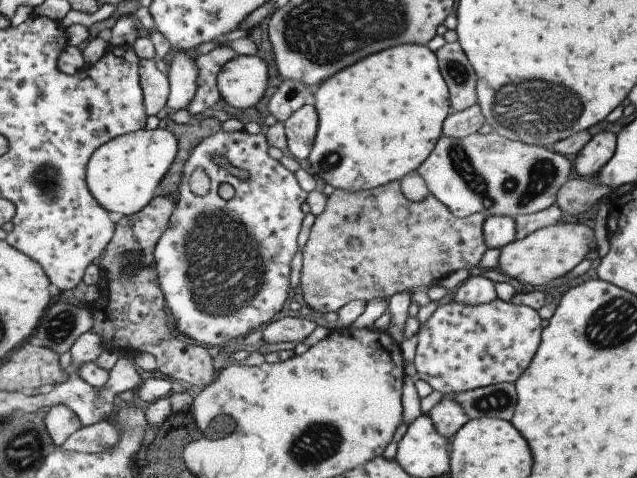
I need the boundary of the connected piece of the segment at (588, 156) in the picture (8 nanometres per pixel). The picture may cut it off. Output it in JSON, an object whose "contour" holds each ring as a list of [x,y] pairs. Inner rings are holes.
{"contour":[[[611,131],[594,134],[576,154],[573,169],[580,178],[592,179],[595,173],[613,156],[615,135]]]}

